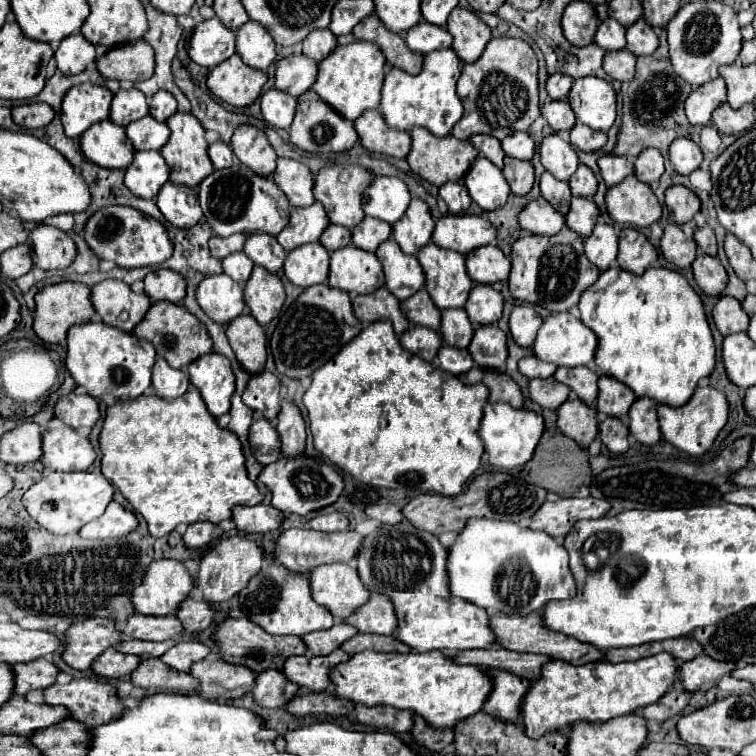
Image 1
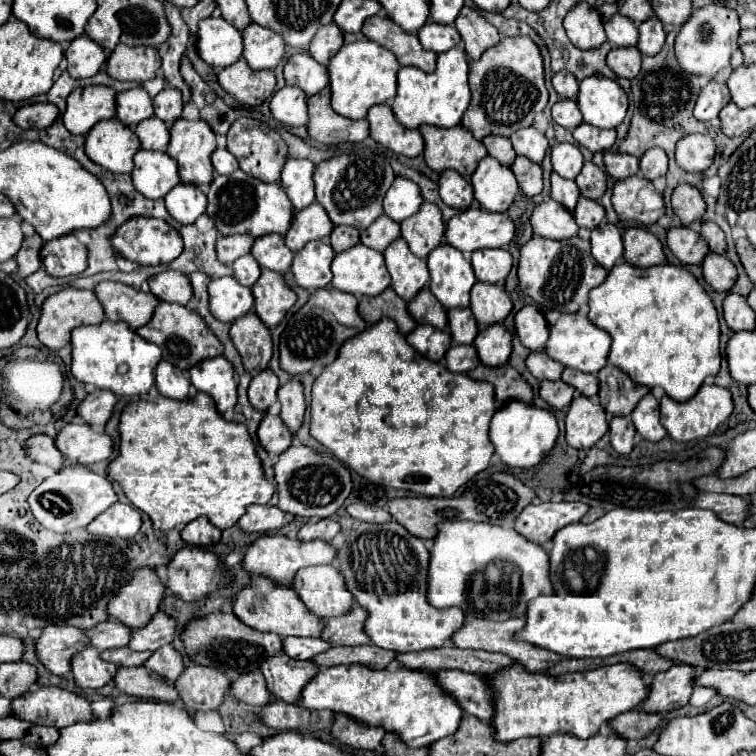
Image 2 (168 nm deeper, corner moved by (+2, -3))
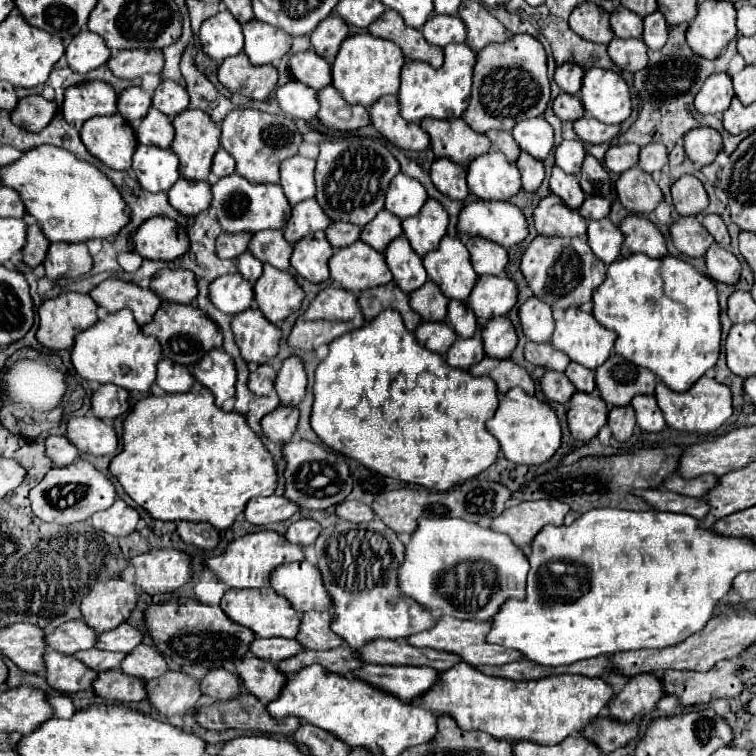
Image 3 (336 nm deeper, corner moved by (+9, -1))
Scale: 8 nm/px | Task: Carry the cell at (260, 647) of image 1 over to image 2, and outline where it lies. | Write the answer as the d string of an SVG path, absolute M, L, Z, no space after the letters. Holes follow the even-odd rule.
M207 614L203 618L193 620L185 632L181 634L187 654L195 660L195 664L201 666L213 666L223 672L235 672L235 674L247 674L259 670L259 666L277 654L283 654L283 638L275 634L255 632L253 628L247 628L235 614Z

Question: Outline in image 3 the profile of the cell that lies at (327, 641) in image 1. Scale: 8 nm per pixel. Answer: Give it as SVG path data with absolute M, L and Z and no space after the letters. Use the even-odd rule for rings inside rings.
M256 638L254 642L250 642L250 652L266 662L280 662L284 658L290 658L294 654L298 654L300 650L304 650L302 646L296 646L296 640L288 640L288 638Z

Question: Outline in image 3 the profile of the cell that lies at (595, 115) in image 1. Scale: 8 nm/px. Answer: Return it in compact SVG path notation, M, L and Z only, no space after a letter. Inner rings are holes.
M590 68L584 74L580 100L586 114L604 122L620 124L632 114L632 94L618 72Z

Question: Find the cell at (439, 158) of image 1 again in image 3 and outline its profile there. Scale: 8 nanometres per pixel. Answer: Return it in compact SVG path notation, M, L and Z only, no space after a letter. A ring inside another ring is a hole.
M424 118L420 126L430 134L430 146L436 158L450 158L456 164L468 166L474 158L492 150L488 136L474 132L462 118Z

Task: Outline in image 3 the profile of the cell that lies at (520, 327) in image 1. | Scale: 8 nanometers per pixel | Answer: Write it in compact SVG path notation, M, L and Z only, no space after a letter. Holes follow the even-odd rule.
M532 296L520 306L520 324L528 340L550 342L554 332L552 308L546 302L540 302L536 296Z

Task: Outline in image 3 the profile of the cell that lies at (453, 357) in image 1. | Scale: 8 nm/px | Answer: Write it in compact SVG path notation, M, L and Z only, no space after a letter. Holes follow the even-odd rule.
M474 334L472 338L466 338L466 340L458 338L454 342L452 350L448 350L448 354L446 354L450 366L464 368L464 370L468 370L472 364L480 362L484 356L486 356L486 352L484 352L480 334Z

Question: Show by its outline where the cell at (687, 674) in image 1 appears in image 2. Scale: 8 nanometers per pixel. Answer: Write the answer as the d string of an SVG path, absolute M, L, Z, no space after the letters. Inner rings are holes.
M675 664L667 672L659 672L651 682L651 692L643 710L671 712L689 704L695 688L695 666Z

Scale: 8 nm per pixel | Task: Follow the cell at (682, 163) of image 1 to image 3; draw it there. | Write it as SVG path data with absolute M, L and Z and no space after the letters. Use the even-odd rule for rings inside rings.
M702 126L702 128L692 128L684 134L684 148L686 148L686 156L698 168L702 168L706 164L712 164L724 146L718 130Z

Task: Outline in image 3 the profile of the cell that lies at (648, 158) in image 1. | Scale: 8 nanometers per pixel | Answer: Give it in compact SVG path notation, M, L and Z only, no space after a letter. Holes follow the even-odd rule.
M650 142L648 146L644 146L640 150L640 162L638 162L638 166L644 172L648 172L648 174L652 174L656 170L662 170L662 166L666 162L668 162L668 150L660 142Z

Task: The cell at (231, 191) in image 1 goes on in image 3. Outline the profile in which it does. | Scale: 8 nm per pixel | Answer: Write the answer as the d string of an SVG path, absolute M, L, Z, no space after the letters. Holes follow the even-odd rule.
M232 174L226 178L220 178L218 184L212 186L212 208L216 210L216 218L222 224L224 232L260 232L268 228L284 228L292 206L288 204L288 198L280 190L278 184L250 184L246 178Z

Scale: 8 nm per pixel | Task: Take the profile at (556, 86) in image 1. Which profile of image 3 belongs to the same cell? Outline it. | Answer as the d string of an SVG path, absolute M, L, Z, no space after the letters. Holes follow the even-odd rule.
M572 62L558 66L556 74L554 74L556 84L568 94L576 94L580 90L582 78L584 78L584 70L578 64L572 64Z

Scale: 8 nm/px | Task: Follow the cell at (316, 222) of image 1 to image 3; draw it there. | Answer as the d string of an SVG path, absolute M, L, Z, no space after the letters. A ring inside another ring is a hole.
M312 198L312 200L304 200L292 208L292 218L286 224L284 236L288 238L290 244L294 244L312 232L326 230L328 226L330 226L330 218L324 214L320 204Z

